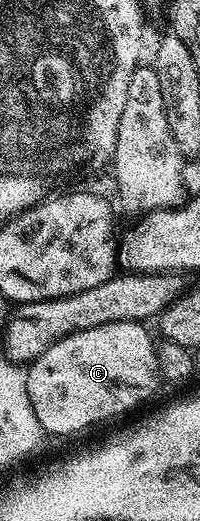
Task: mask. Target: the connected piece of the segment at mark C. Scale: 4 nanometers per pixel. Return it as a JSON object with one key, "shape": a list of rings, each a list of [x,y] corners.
{"shape":[[[117,321],[91,329],[78,329],[29,362],[25,370],[28,399],[32,399],[32,411],[36,411],[47,434],[82,433],[101,421],[120,416],[122,412],[132,412],[137,401],[146,401],[150,393],[157,391],[156,383],[159,385],[160,381],[158,350],[153,344],[150,346],[150,333],[142,328],[146,327],[136,321]]]}

